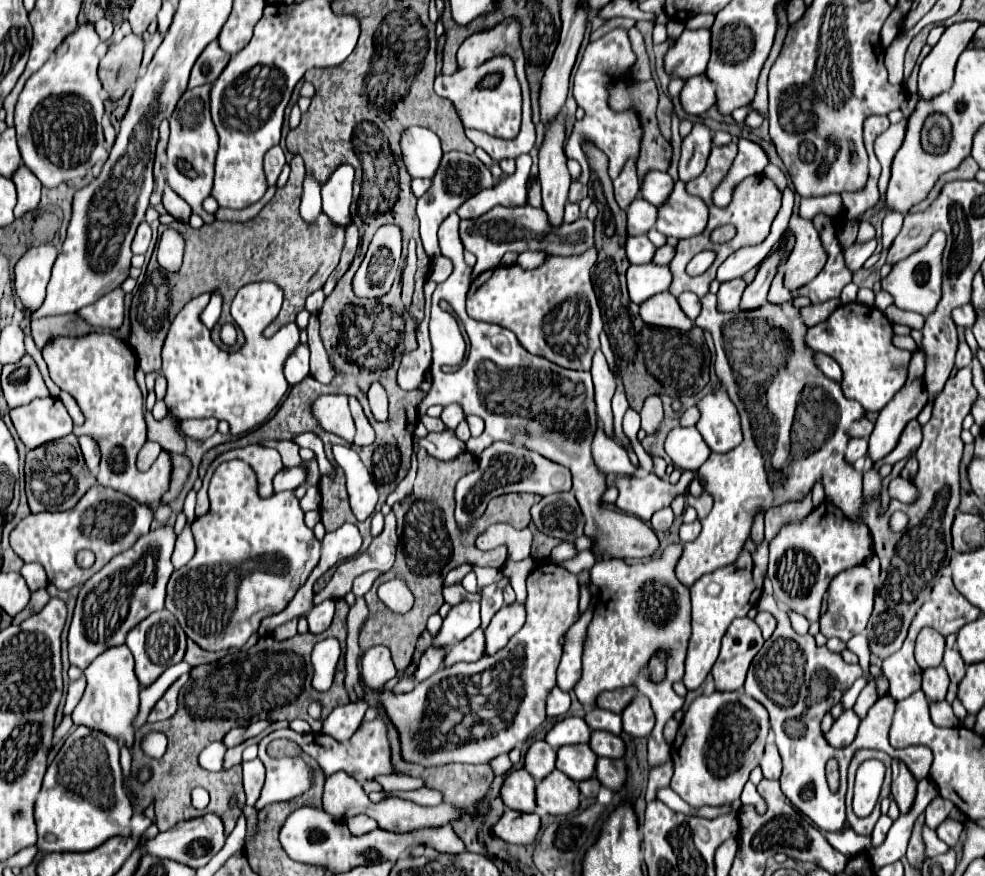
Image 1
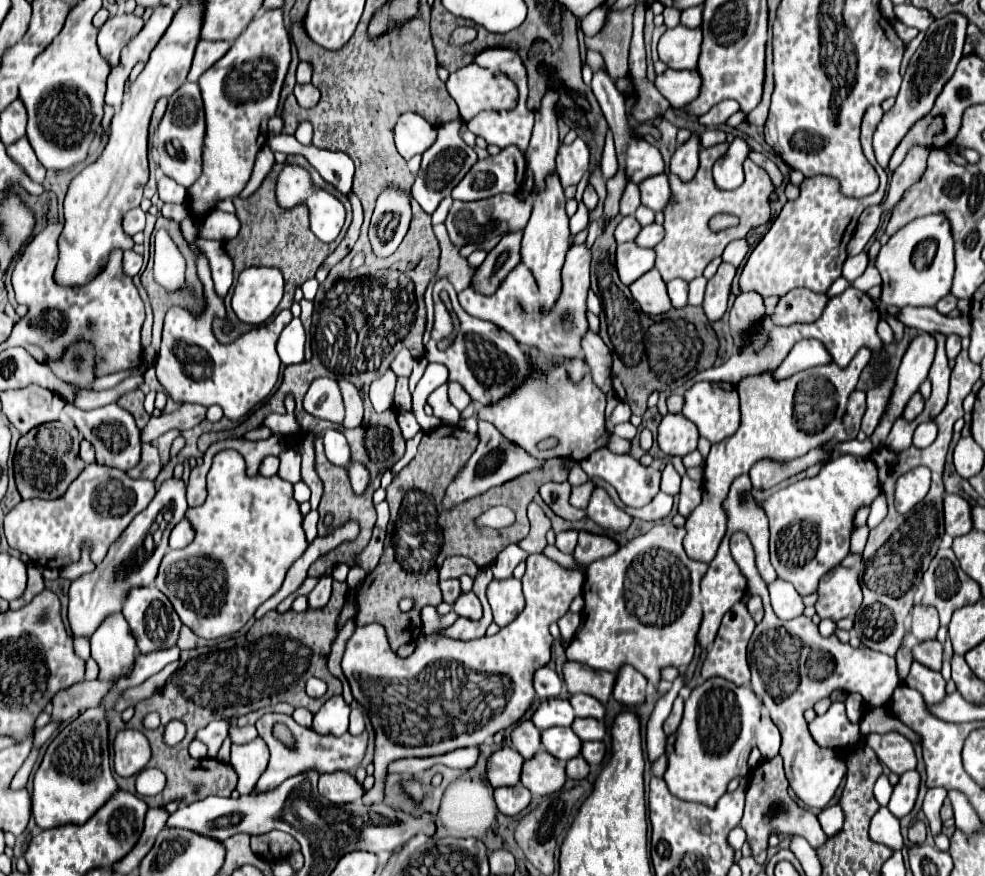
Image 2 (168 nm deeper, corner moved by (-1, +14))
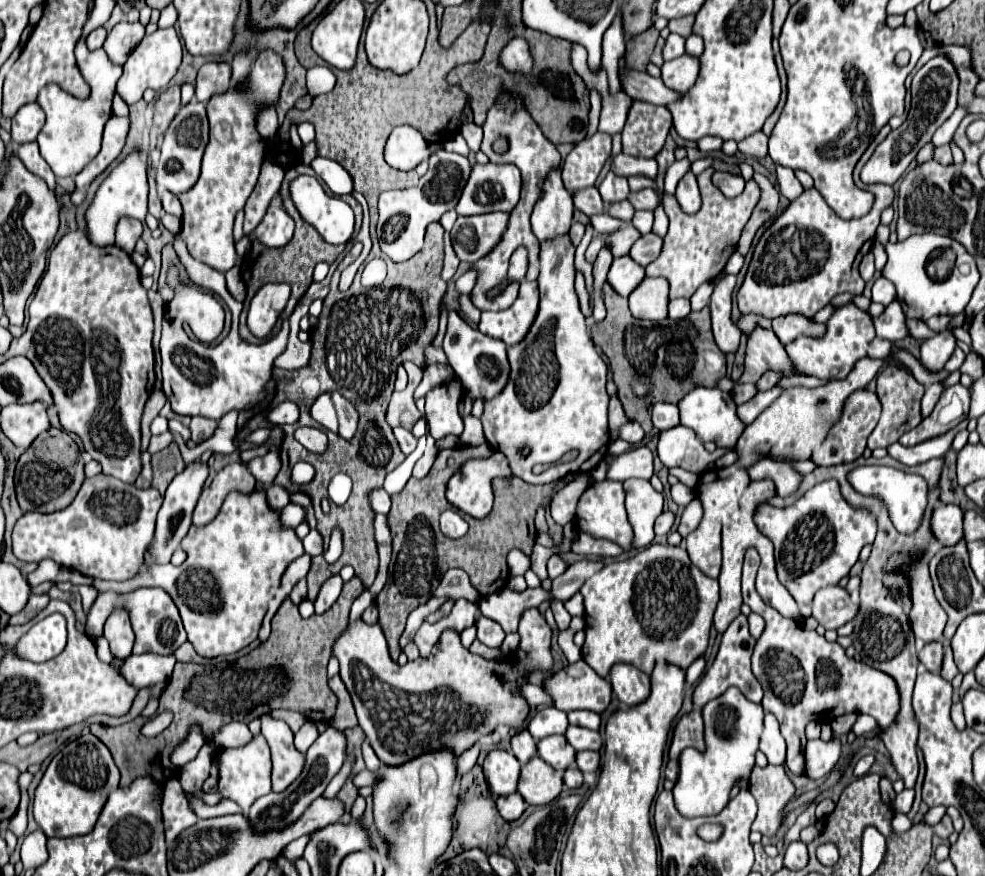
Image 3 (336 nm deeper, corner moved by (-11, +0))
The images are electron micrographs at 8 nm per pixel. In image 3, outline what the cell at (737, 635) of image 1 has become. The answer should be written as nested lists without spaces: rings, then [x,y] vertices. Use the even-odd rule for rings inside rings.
[[[739,615],[723,633],[721,637],[721,645],[717,651],[717,657],[713,661],[713,665],[705,671],[705,675],[701,677],[701,681],[697,683],[695,691],[693,691],[693,705],[703,707],[705,703],[709,703],[711,699],[719,697],[721,693],[725,693],[727,687],[737,685],[741,689],[741,693],[753,701],[753,703],[761,703],[763,697],[763,689],[761,683],[755,679],[753,671],[751,671],[751,655],[753,655],[753,647],[755,647],[755,639],[749,635],[749,627],[747,627],[747,617]]]

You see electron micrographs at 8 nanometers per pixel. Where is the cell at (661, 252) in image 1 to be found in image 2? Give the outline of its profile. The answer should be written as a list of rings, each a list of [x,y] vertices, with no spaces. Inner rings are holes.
[[[653,223],[653,225],[647,225],[647,227],[643,227],[643,229],[641,229],[641,233],[637,235],[635,243],[637,243],[639,247],[651,247],[651,249],[653,249],[657,243],[661,243],[663,235],[665,235],[663,225]]]

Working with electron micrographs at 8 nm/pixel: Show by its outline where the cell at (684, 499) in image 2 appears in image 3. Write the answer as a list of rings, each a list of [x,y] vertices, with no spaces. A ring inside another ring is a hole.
[[[693,499],[693,501],[685,507],[685,511],[683,511],[683,515],[681,515],[681,521],[679,521],[679,527],[677,527],[679,535],[685,539],[685,537],[699,525],[699,519],[701,519],[701,517],[703,517],[701,503],[699,503],[699,499]]]

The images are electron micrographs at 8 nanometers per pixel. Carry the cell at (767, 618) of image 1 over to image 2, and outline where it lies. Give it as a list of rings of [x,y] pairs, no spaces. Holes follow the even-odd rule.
[[[751,595],[749,601],[747,601],[747,609],[749,609],[749,613],[753,615],[753,619],[755,619],[757,623],[761,623],[761,619],[763,619],[763,603],[761,603],[761,597]]]

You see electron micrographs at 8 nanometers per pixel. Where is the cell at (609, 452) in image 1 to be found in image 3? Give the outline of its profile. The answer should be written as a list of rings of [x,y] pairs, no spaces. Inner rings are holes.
[[[551,239],[551,243],[541,245],[541,273],[539,273],[539,291],[541,303],[529,333],[515,345],[507,347],[507,359],[511,365],[511,373],[507,385],[499,395],[485,401],[485,409],[481,415],[485,439],[493,451],[501,451],[515,477],[521,477],[527,483],[549,483],[551,479],[533,475],[533,465],[551,465],[557,463],[567,451],[579,449],[579,457],[569,463],[569,471],[555,473],[555,481],[567,473],[587,473],[597,467],[597,463],[605,457],[609,445],[609,427],[607,427],[607,405],[609,395],[605,391],[607,383],[607,363],[603,361],[601,351],[593,345],[591,335],[585,325],[585,317],[579,309],[577,293],[575,293],[575,267],[573,267],[575,247],[569,239]],[[527,443],[531,447],[531,455],[527,459],[515,459],[515,447]]]

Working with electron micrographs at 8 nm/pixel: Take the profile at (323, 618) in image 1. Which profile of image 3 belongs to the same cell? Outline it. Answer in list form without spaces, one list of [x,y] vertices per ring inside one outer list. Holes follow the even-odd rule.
[[[333,575],[331,579],[327,579],[323,583],[323,587],[319,589],[319,595],[315,599],[315,613],[323,613],[327,607],[331,607],[335,603],[335,599],[339,597],[339,591],[343,587],[343,581],[339,575]]]

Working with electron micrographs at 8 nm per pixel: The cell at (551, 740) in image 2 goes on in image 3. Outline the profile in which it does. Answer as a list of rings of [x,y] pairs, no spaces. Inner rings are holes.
[[[549,735],[537,741],[537,755],[557,771],[565,771],[565,767],[575,763],[575,749],[563,735]]]

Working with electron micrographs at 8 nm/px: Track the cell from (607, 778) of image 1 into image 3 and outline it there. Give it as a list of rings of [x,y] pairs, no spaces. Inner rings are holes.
[[[577,751],[575,761],[577,761],[577,767],[583,773],[589,773],[589,771],[593,773],[599,767],[599,753],[595,753],[595,751]]]

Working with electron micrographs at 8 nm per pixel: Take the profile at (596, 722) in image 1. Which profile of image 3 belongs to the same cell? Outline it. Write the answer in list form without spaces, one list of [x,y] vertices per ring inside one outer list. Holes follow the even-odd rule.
[[[569,711],[567,719],[571,725],[579,725],[579,727],[587,727],[587,729],[599,729],[601,725],[601,717],[593,711]]]

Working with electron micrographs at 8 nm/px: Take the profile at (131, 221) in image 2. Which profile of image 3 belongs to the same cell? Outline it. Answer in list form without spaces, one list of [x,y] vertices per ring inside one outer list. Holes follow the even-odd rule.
[[[121,217],[117,223],[117,231],[115,231],[115,245],[123,247],[123,251],[131,253],[135,249],[137,239],[141,237],[143,231],[143,223],[131,217]]]

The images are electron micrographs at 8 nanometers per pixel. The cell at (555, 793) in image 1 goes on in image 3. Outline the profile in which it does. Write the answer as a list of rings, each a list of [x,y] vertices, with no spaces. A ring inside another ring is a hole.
[[[537,755],[521,765],[517,791],[527,805],[547,805],[561,793],[561,789],[561,775],[553,767],[547,767],[547,763],[543,763]]]

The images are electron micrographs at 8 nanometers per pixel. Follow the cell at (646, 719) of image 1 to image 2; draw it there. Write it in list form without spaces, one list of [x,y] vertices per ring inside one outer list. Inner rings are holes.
[[[633,667],[621,669],[621,673],[617,673],[613,697],[625,707],[643,705],[647,697],[647,679]]]

